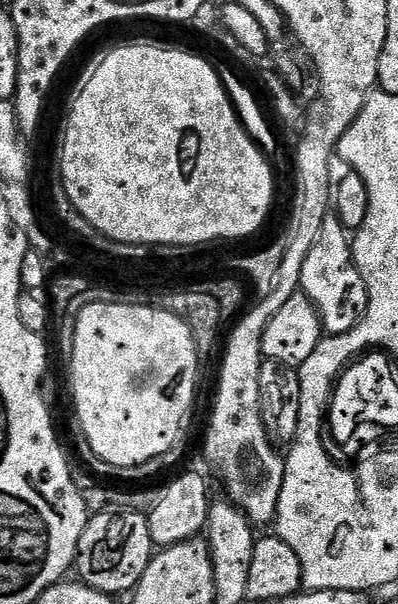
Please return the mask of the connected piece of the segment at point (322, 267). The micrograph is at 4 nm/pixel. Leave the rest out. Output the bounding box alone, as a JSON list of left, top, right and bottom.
[301,214,368,336]

